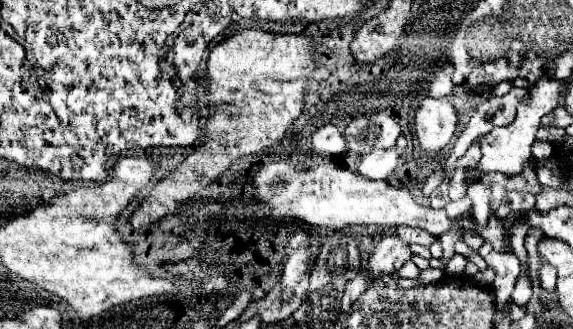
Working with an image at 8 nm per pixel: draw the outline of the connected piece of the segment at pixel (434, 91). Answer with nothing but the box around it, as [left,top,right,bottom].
[428,64,455,99]

